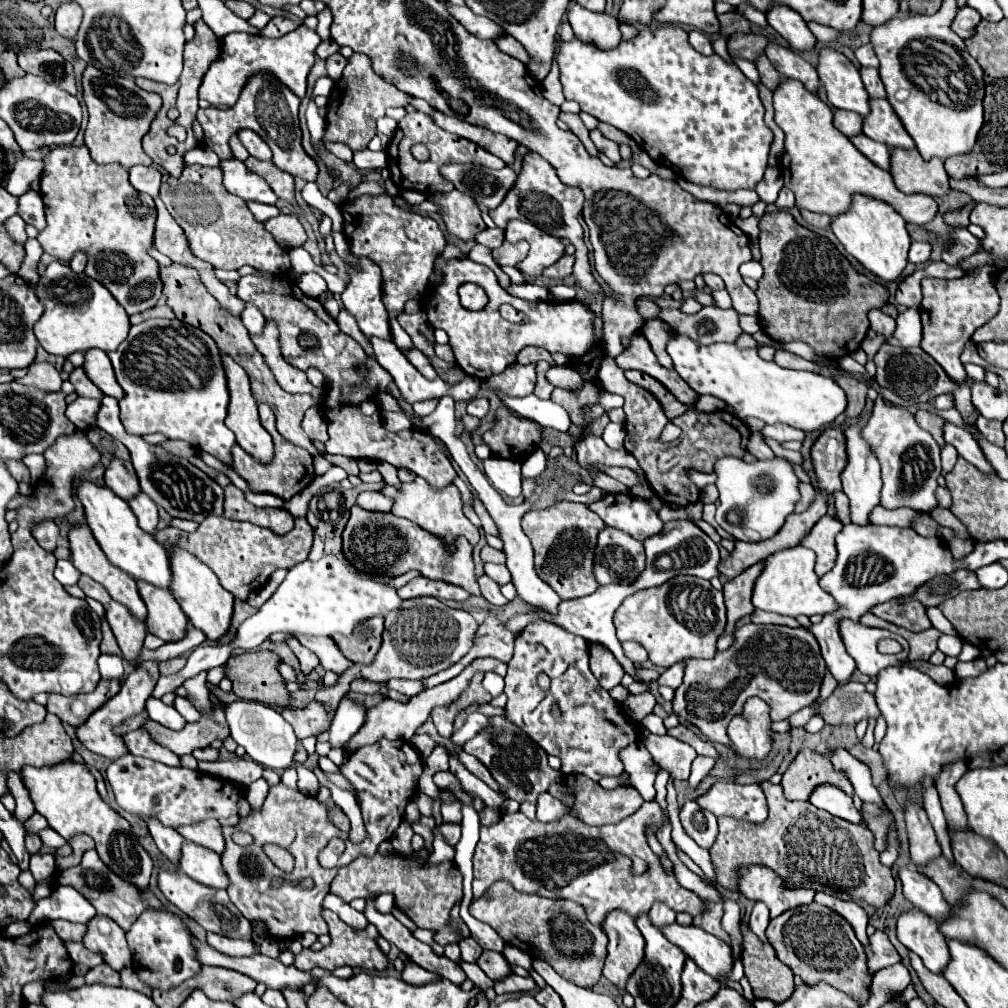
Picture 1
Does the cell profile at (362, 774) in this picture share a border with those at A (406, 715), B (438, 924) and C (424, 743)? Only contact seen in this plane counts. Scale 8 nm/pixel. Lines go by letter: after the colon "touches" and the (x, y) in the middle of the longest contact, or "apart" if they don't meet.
A: touches (377, 741)
B: touches (359, 857)
C: touches (416, 749)

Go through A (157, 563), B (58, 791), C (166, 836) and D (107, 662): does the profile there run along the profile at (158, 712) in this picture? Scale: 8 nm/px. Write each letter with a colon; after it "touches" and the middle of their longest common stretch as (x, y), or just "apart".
A: apart
B: apart
C: apart
D: apart

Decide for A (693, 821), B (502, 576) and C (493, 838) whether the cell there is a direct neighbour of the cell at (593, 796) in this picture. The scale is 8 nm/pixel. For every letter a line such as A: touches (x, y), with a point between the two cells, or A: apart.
A: apart
B: apart
C: touches (609, 824)

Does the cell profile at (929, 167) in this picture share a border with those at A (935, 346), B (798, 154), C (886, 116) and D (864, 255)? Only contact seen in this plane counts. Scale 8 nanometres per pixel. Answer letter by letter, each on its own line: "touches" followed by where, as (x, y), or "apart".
A: apart
B: touches (907, 193)
C: touches (903, 148)
D: apart

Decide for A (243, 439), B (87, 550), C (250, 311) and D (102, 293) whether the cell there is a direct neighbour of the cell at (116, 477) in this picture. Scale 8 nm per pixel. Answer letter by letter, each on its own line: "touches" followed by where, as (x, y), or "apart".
A: apart
B: apart
C: apart
D: apart

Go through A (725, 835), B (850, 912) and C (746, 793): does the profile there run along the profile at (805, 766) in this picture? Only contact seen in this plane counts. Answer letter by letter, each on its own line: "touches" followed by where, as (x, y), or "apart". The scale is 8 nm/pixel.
A: touches (789, 799)
B: apart
C: apart

